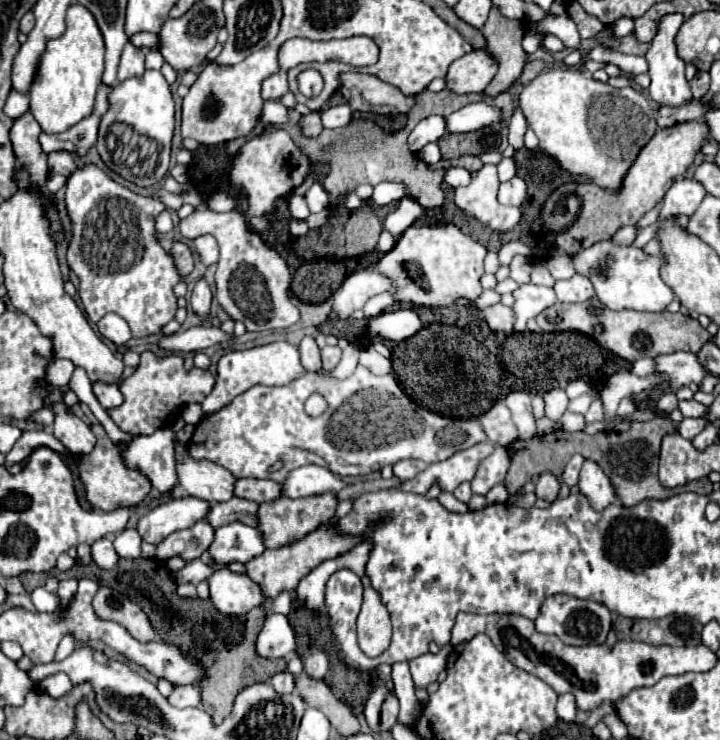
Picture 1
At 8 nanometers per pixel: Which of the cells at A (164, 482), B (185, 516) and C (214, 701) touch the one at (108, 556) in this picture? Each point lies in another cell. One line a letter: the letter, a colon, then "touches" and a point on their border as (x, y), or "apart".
A: apart
B: apart
C: touches (102, 567)

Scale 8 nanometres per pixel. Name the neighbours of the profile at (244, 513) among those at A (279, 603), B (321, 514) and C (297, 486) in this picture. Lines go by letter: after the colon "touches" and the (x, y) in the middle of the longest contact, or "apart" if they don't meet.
A: apart
B: touches (257, 515)
C: apart

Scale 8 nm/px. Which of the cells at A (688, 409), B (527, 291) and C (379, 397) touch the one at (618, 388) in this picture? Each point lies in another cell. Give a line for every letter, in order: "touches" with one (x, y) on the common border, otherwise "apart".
A: apart
B: apart
C: apart

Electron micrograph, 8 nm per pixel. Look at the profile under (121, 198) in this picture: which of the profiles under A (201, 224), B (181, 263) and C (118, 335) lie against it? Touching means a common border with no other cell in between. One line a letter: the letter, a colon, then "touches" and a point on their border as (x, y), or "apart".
A: apart
B: touches (175, 266)
C: touches (118, 316)

